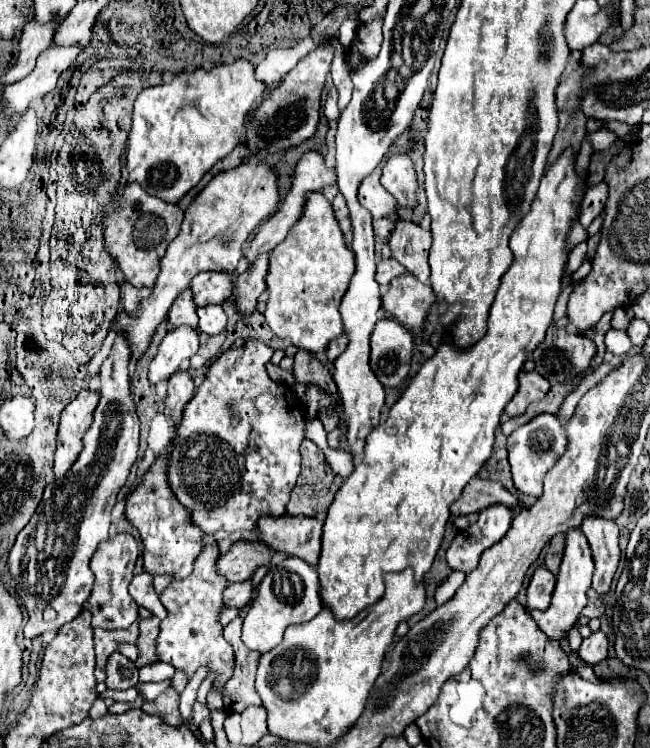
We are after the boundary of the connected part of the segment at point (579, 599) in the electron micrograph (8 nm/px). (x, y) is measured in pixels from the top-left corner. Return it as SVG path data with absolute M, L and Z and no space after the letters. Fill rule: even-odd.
M580 529L568 531L566 551L564 551L564 559L562 559L560 573L558 573L558 579L556 579L556 589L554 589L554 595L552 595L552 605L546 611L530 611L530 615L534 617L538 627L550 639L554 639L554 641L566 639L570 629L576 625L582 609L586 607L586 591L590 589L592 573L594 573L594 561L592 561L592 555L590 555L588 541L584 539L584 533Z

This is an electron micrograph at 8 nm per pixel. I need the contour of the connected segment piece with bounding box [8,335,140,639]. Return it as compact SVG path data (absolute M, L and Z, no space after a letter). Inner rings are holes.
M116 335L112 353L100 367L100 403L94 411L94 423L84 435L84 449L64 479L44 489L36 513L20 531L8 555L8 569L28 611L26 639L34 639L48 629L60 629L64 623L76 619L92 591L94 575L90 571L90 559L98 543L110 539L110 511L138 453L140 423L132 401L128 363L128 343L124 343L122 335Z

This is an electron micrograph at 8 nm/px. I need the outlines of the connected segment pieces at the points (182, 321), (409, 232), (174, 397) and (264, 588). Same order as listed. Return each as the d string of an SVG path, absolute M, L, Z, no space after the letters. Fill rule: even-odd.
M184 291L176 297L176 301L172 303L170 311L168 311L168 323L174 327L180 325L190 325L196 327L198 319L196 319L196 305L192 303L192 291Z
M398 221L388 237L392 257L402 263L420 283L428 283L428 251L432 245L432 233L424 231L412 221Z
M178 371L168 379L168 397L164 401L164 415L172 427L178 427L186 403L194 397L194 383L186 371Z
M286 557L274 565L256 589L252 607L244 619L242 641L246 647L266 653L282 643L282 635L292 623L306 623L322 611L320 587L316 587L316 569L300 557Z

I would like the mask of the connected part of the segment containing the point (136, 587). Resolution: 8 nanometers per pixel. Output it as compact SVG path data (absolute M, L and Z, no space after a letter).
M140 573L140 575L136 575L136 577L130 581L128 591L130 591L132 599L134 599L138 605L150 609L158 619L164 619L164 617L166 617L166 609L164 609L164 605L160 603L158 595L154 593L152 577L150 577L148 573Z

